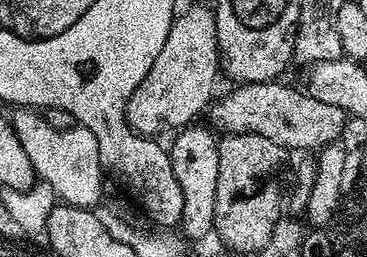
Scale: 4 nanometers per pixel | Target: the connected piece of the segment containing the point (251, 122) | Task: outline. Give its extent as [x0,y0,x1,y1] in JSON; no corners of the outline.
[209,81,349,151]

